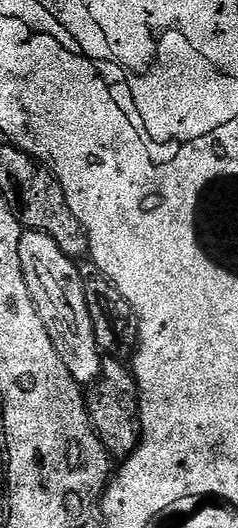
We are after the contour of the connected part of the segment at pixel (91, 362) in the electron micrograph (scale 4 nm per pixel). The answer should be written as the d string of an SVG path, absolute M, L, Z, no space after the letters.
M25 231L20 237L18 258L22 262L22 274L26 278L28 293L36 307L58 358L70 370L70 374L81 386L91 386L100 379L100 361L102 353L94 338L94 326L90 322L90 310L86 310L84 293L85 277L76 269L77 261L62 254L58 242L41 232Z

